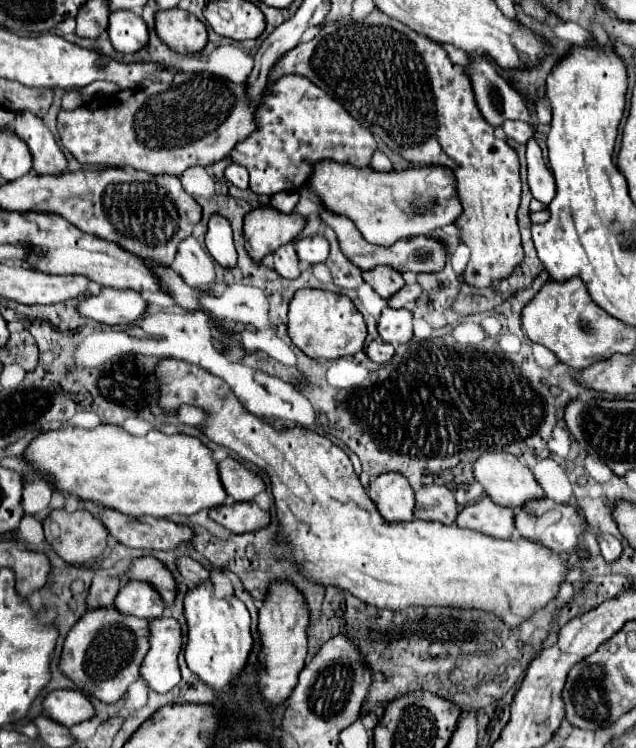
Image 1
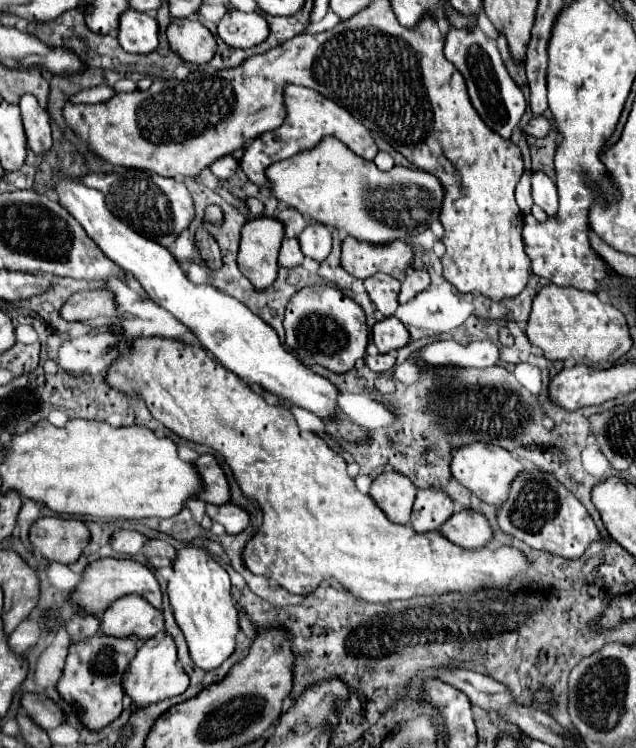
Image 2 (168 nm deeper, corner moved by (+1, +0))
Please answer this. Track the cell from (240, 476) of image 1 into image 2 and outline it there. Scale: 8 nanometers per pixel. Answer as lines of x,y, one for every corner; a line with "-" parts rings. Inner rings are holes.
201,455
195,461
195,467
205,485
205,491
199,495
199,499
203,499
205,503
213,503
213,505
229,503
229,499
231,499
229,481
227,481
221,465
217,463
217,459
213,455

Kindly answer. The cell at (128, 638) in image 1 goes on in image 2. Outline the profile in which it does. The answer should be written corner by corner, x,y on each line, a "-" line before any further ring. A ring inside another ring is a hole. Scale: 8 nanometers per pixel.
97,631
93,637
69,645
69,655
65,661
63,675
57,683
57,691
65,701
73,701
77,705
81,721
89,729
101,729
121,715
125,697
123,675
127,671
129,661
139,649
137,643
139,639
135,639
135,635
111,637
103,635
103,631

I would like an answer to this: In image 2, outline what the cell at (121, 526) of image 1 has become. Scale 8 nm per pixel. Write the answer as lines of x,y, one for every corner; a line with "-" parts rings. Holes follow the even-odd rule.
127,531
127,539
111,539
111,547
117,553
125,553
125,555
139,553
145,543
147,543
147,537
139,531

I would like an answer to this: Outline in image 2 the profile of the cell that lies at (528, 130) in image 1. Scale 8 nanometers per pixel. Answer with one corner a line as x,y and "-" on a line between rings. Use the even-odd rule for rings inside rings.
533,117
533,119
523,127
523,133
539,139
539,137
545,137
545,135
547,135
549,125
551,125
551,123
549,123
545,117

